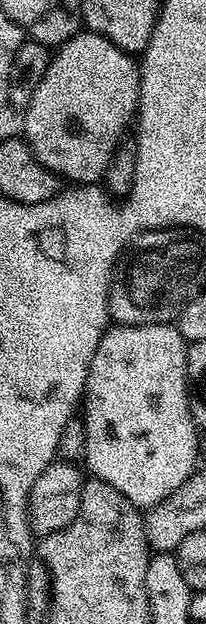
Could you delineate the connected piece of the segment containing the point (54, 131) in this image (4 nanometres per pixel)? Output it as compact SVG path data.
M81 32L75 34L70 40L66 40L62 45L55 47L54 53L48 59L48 67L46 68L46 76L42 76L42 84L38 84L38 88L34 88L34 96L30 100L30 104L23 111L24 114L24 131L23 137L26 139L32 155L50 172L54 172L57 178L67 180L72 184L96 184L101 181L106 172L106 168L110 164L110 160L114 156L114 152L118 148L118 144L129 133L128 125L133 125L134 119L140 108L140 67L137 59L126 53L122 48L118 48L110 40L106 40L101 34L91 32Z

